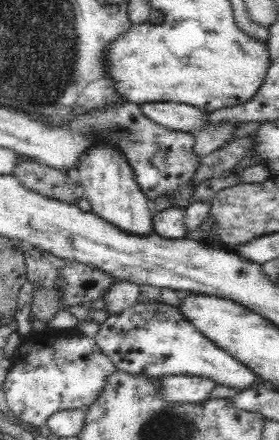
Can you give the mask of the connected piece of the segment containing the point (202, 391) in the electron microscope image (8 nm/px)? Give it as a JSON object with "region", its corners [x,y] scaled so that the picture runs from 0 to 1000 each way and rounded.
{"region":[[[616,852],[566,864],[584,870],[588,905],[609,914],[728,914],[785,877],[781,868],[717,855]]]}

